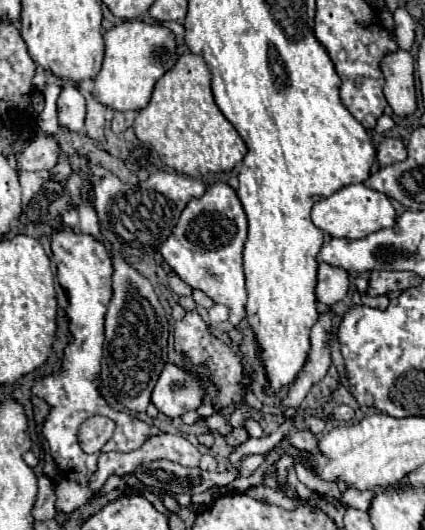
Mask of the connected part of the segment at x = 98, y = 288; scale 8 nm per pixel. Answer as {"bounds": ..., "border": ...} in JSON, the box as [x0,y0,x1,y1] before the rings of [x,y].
{"bounds":[32,229,161,483],"border":[[[57,229],[49,237],[53,261],[57,265],[57,277],[63,289],[67,289],[69,297],[69,329],[73,335],[73,343],[67,345],[63,355],[61,371],[53,375],[43,376],[36,380],[32,391],[35,395],[43,395],[45,401],[51,405],[51,413],[47,423],[41,429],[41,435],[49,441],[51,455],[57,461],[65,479],[85,483],[93,471],[97,469],[99,453],[87,455],[81,451],[77,443],[77,429],[79,425],[93,415],[105,415],[115,421],[115,433],[103,447],[103,451],[133,451],[143,445],[149,435],[161,433],[157,427],[151,427],[137,417],[113,411],[97,391],[97,377],[99,377],[99,361],[103,349],[103,317],[107,313],[107,305],[111,301],[111,277],[113,265],[111,255],[103,247],[99,239],[93,235],[83,235],[77,229]]]}

